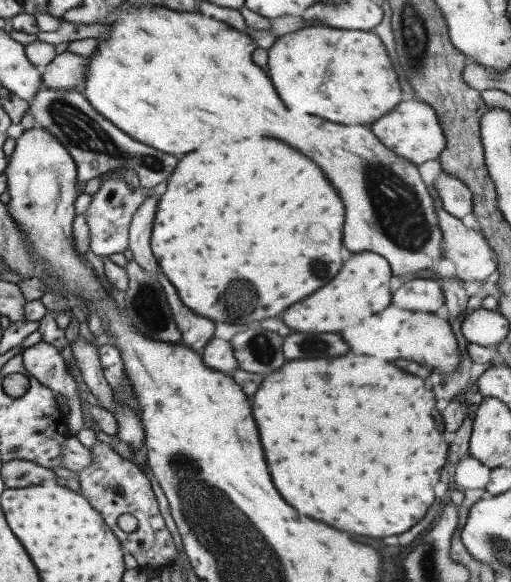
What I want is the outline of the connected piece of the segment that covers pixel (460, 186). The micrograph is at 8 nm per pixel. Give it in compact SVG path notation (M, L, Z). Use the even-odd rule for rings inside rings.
M441 172L434 178L433 186L438 190L440 196L440 208L459 219L473 213L474 198L465 182Z

